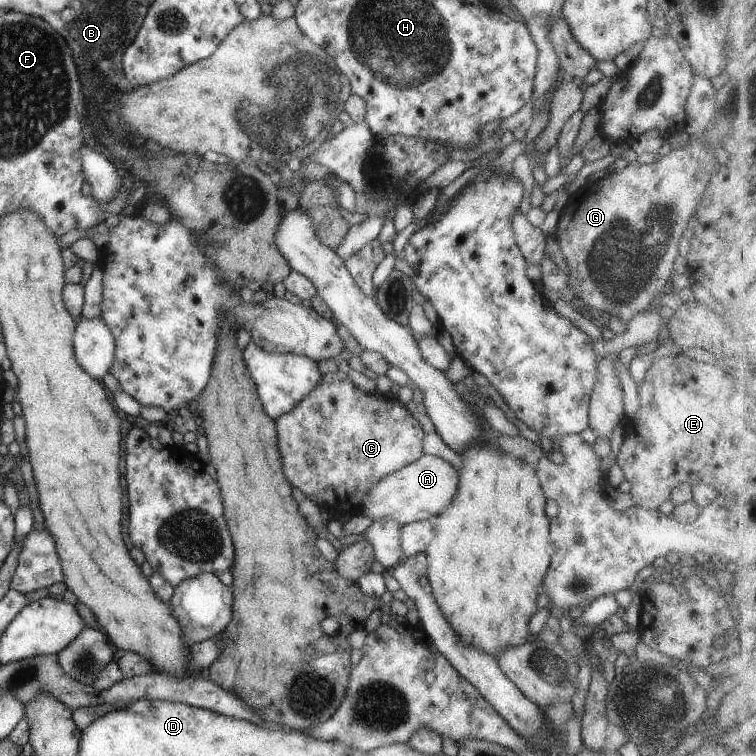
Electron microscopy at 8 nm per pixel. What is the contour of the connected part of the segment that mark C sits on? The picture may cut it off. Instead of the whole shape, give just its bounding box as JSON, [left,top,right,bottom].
[274,370,423,527]

